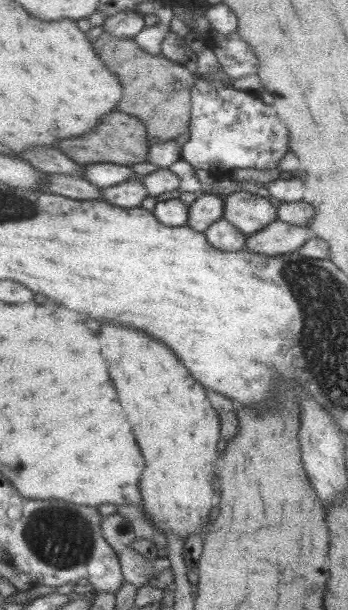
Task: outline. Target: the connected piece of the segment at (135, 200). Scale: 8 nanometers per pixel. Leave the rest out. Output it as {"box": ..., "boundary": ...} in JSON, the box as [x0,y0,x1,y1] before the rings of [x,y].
{"box":[100,178,148,209],"boundary":[[[129,178],[111,187],[102,187],[100,199],[111,205],[129,209],[139,207],[146,197],[148,194],[145,186],[139,180]]]}

